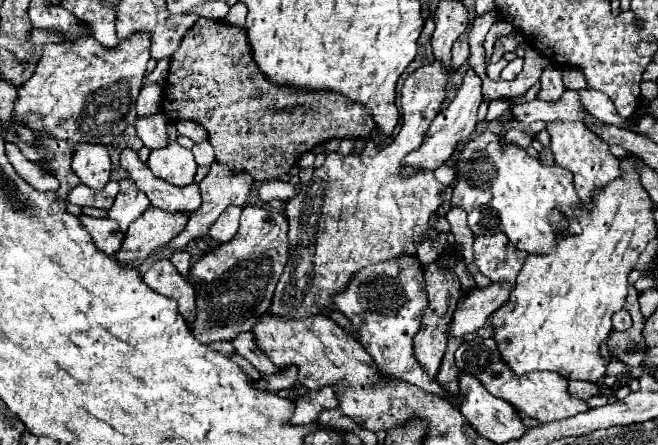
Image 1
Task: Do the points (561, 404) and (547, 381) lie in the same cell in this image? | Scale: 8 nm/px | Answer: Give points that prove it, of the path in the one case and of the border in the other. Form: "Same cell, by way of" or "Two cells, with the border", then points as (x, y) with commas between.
Same cell, by way of (552, 393)

